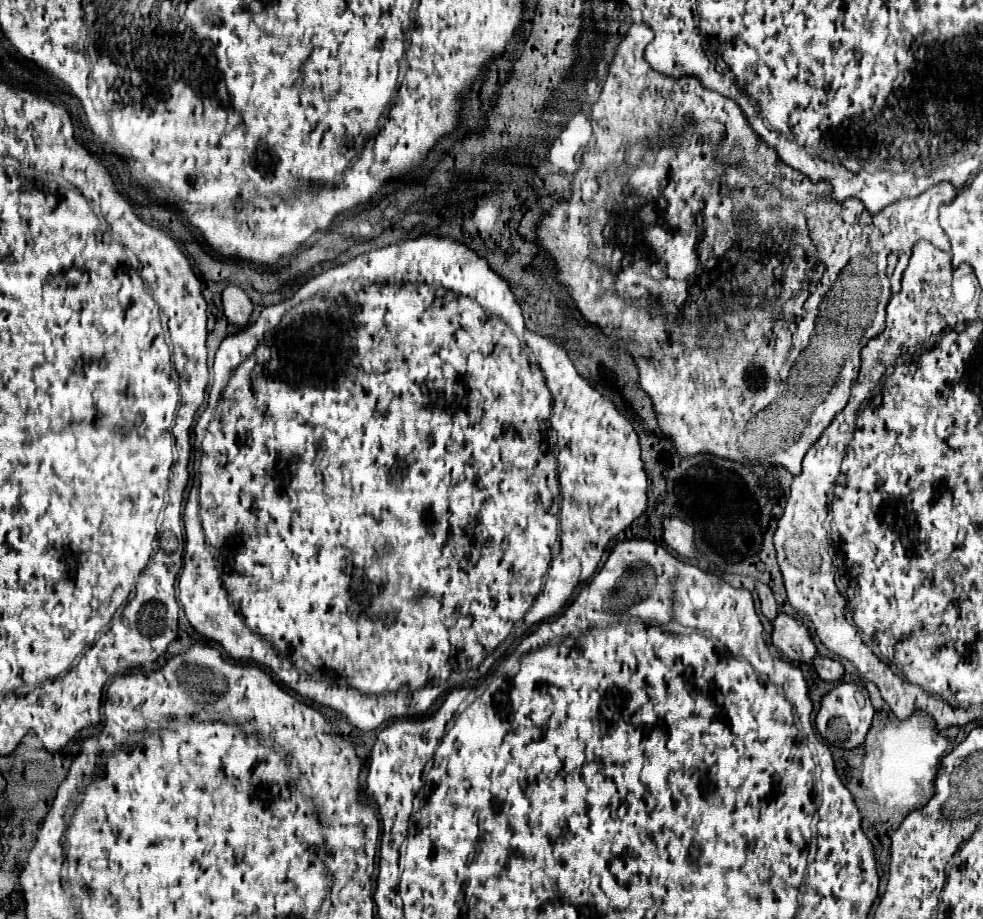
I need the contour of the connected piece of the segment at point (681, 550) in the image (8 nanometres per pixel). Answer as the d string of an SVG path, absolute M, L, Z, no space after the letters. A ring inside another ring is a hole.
M671 515L671 517L661 519L661 527L663 527L663 541L669 549L677 551L683 557L695 557L699 553L695 547L695 541L693 541L691 525L687 525L679 517Z

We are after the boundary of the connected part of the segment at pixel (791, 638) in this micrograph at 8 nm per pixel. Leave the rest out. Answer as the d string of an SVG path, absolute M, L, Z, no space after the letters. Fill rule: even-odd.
M779 613L777 619L771 623L773 633L771 633L771 643L789 659L793 661L803 661L811 663L813 657L817 655L817 649L809 637L809 627L785 613Z

